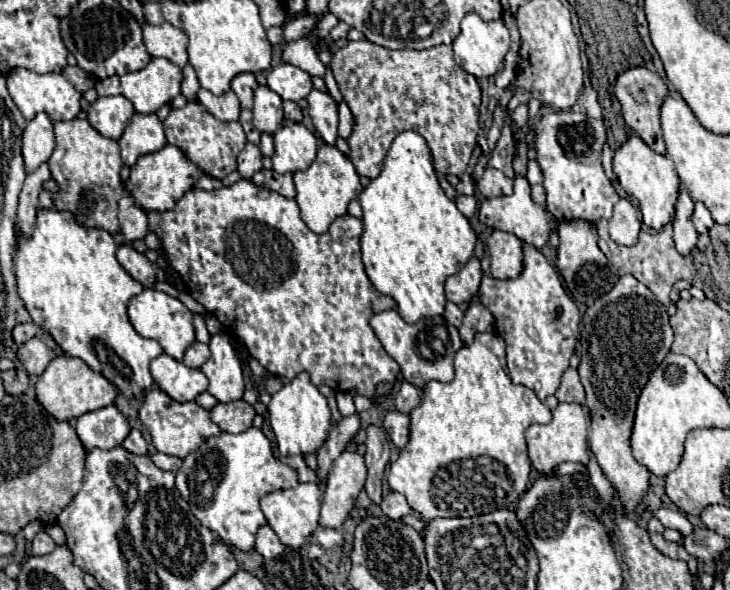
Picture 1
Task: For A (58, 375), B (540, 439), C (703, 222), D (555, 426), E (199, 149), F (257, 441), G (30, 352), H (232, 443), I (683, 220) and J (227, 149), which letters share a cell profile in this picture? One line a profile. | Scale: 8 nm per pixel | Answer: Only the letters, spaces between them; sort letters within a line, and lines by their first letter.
A
B D
C
E J
F H
G
I

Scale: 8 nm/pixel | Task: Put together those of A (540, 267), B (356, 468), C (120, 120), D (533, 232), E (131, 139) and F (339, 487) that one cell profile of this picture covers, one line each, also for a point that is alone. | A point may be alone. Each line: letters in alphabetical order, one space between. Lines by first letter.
A
B F
C
D
E

